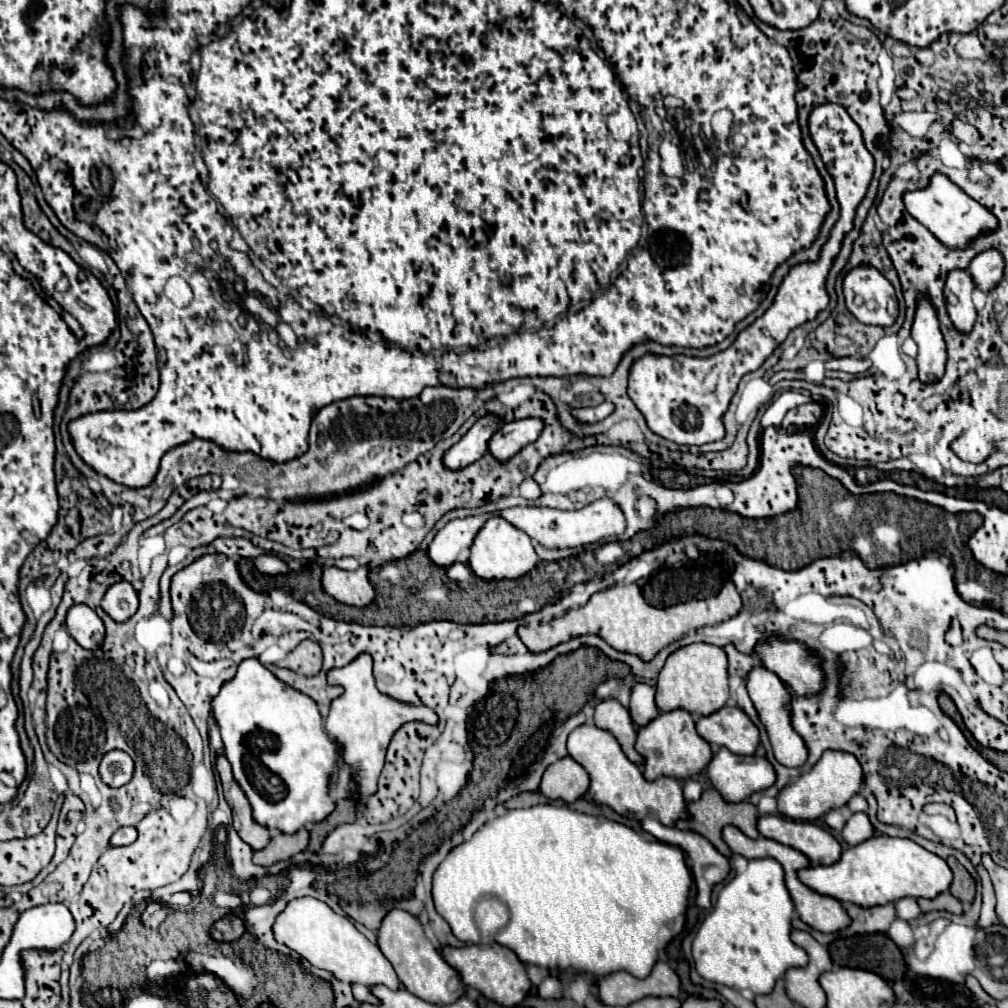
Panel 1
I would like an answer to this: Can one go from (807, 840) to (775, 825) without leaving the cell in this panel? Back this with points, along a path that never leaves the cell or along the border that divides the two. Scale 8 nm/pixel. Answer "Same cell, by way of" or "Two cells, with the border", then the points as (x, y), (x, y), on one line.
Same cell, by way of (793, 832)

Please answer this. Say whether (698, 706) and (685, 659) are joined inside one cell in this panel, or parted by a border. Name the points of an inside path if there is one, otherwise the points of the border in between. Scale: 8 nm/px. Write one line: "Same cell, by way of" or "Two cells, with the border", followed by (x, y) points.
Same cell, by way of (703, 680)

